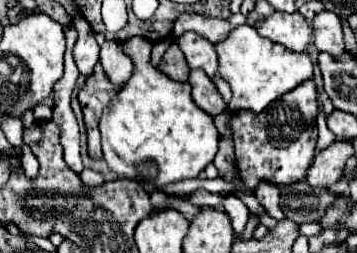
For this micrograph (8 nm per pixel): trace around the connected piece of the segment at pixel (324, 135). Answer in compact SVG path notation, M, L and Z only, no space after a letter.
M320 112L320 116L318 116L318 146L316 146L316 150L320 152L320 150L324 150L324 146L328 146L328 144L332 144L334 140L336 140L336 136L328 130L328 126L326 126L326 120L324 120L324 116L322 116L322 112Z

